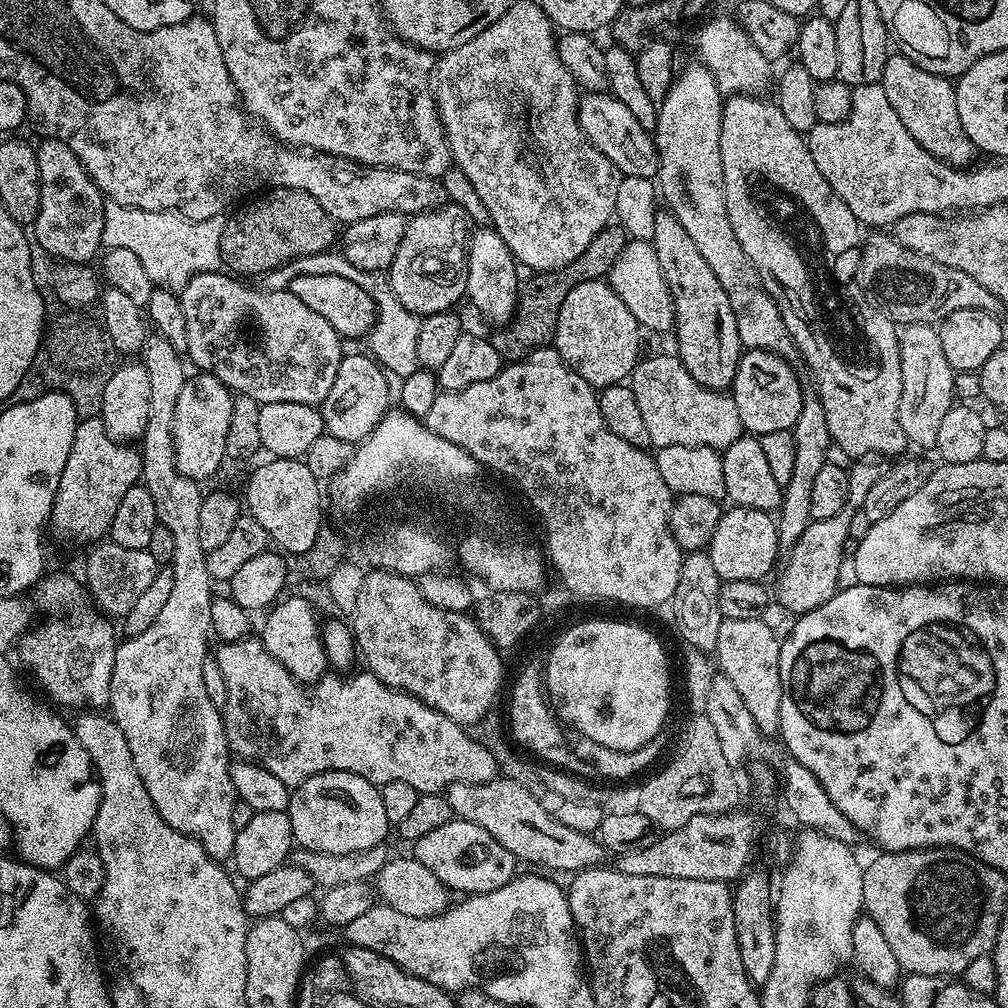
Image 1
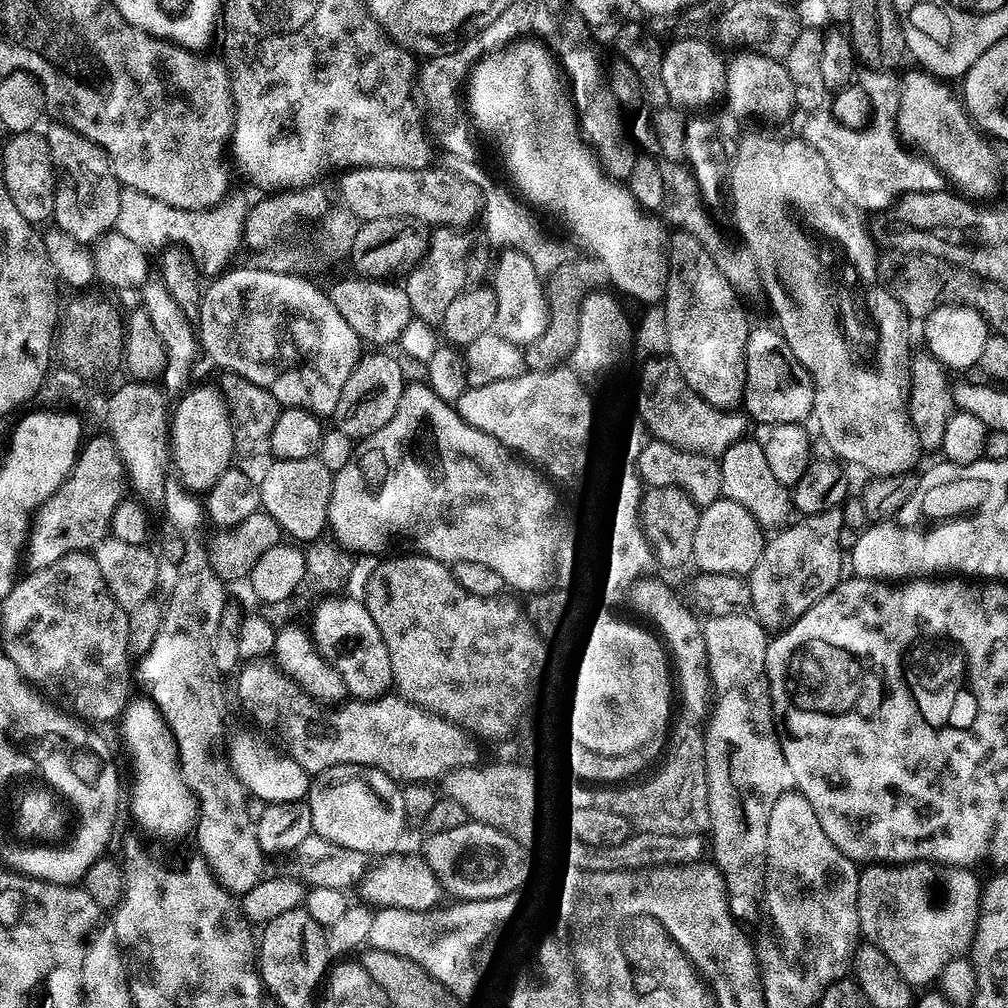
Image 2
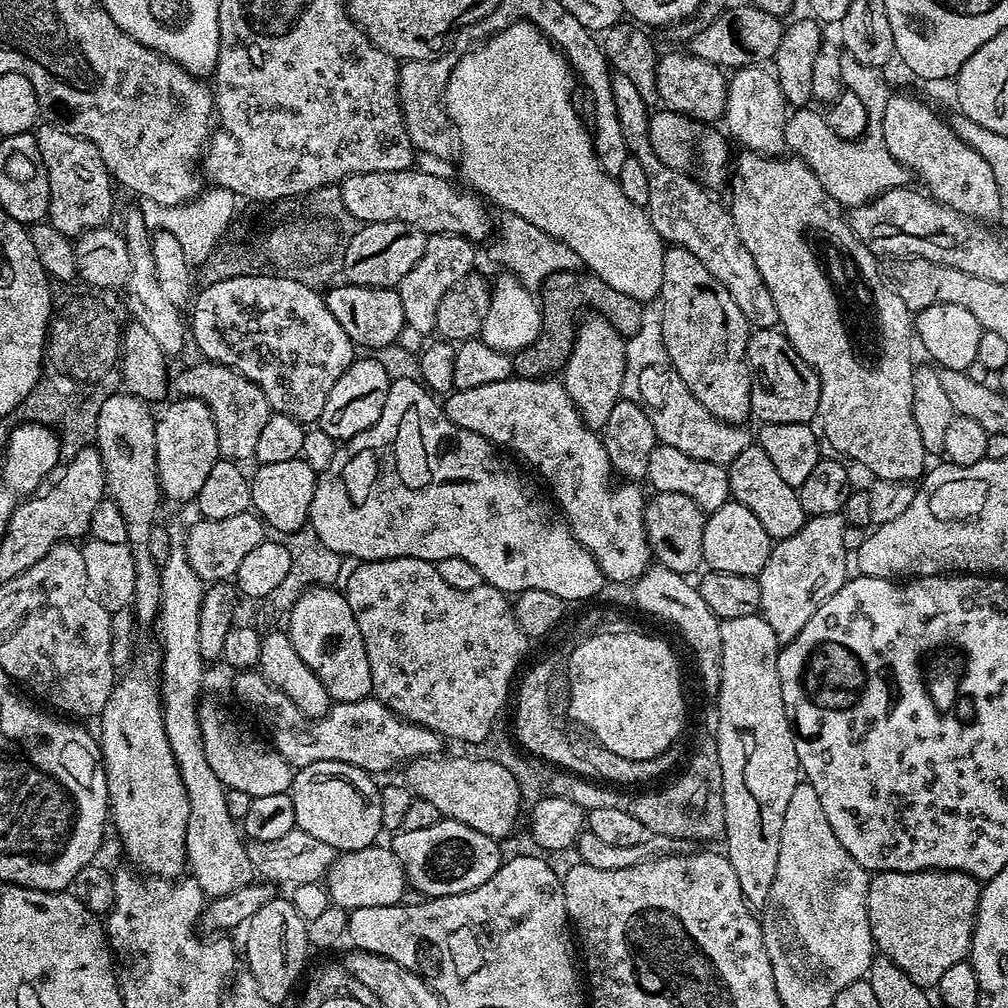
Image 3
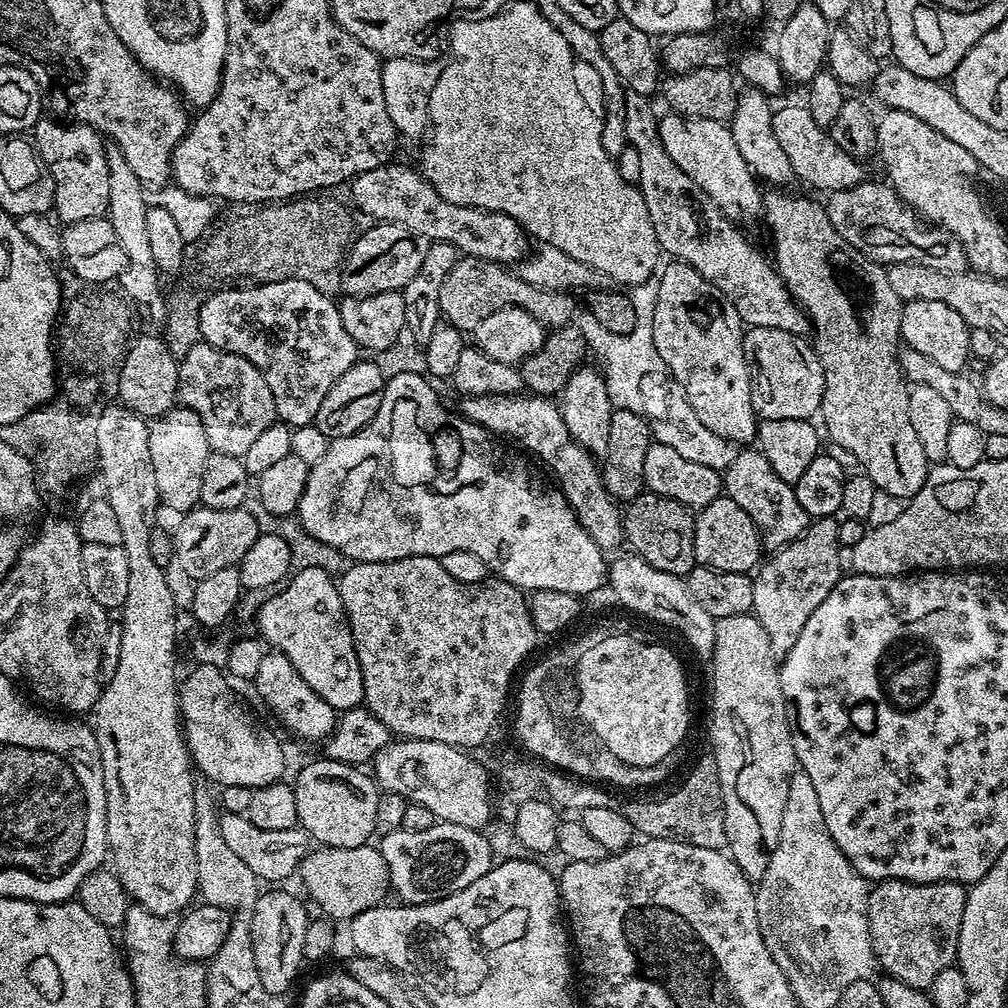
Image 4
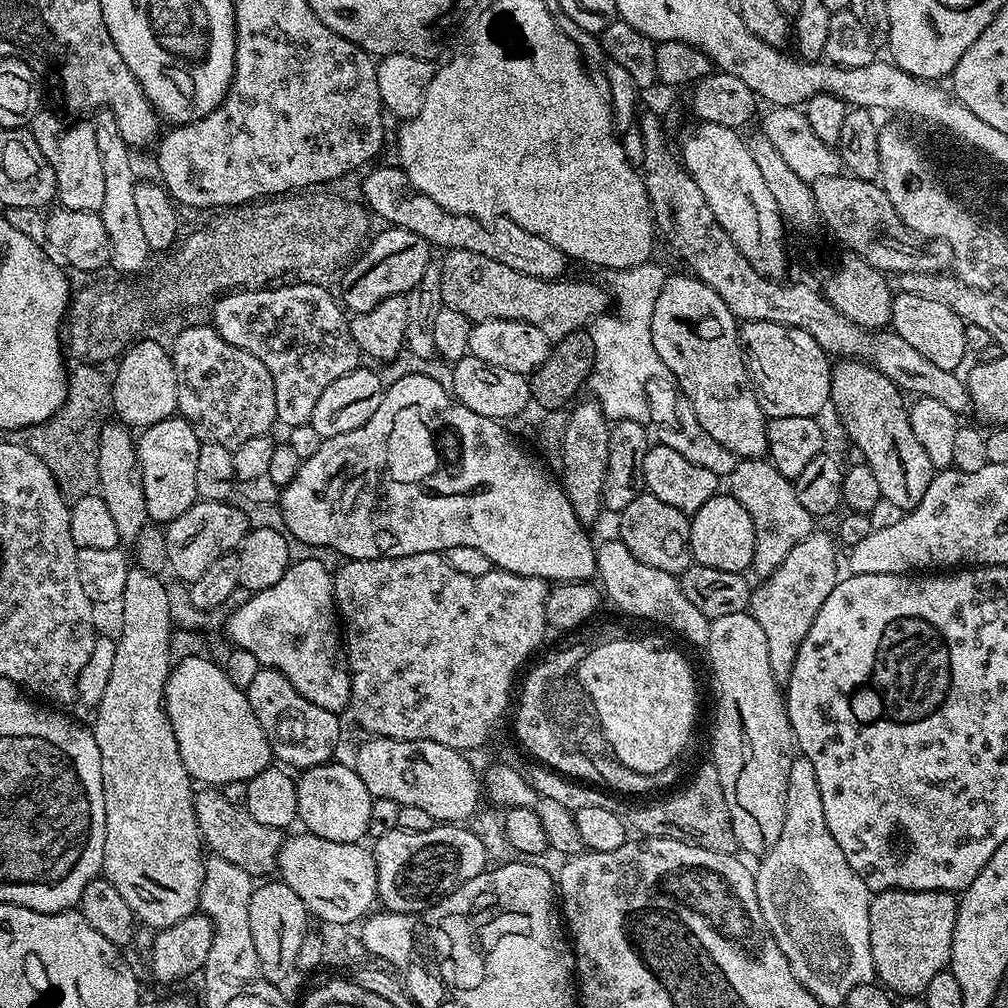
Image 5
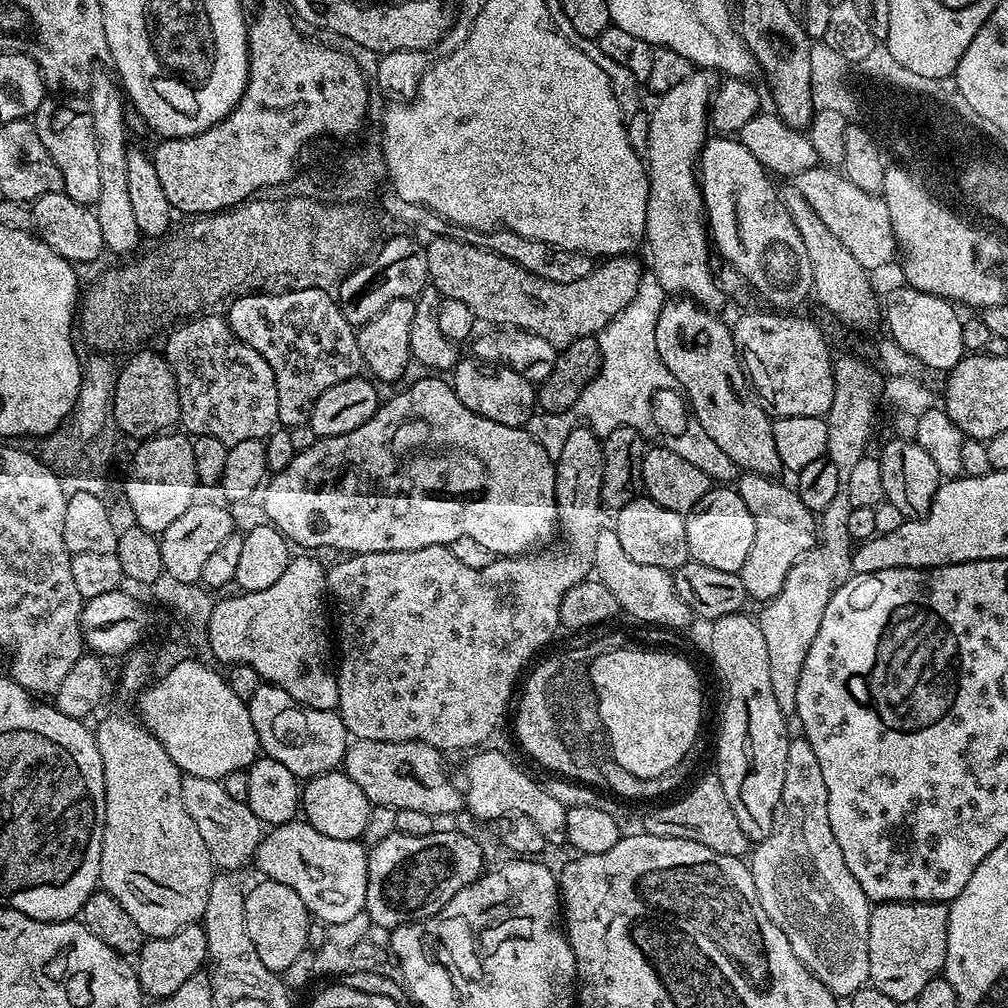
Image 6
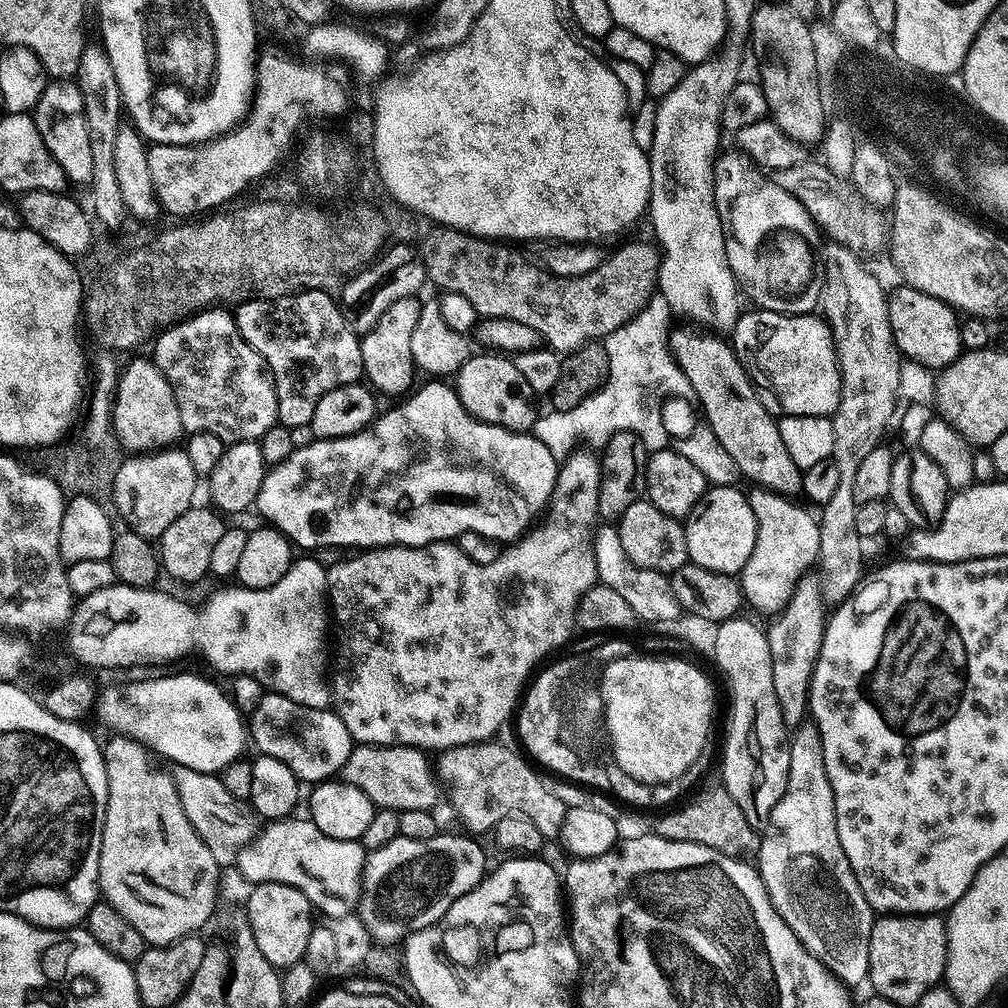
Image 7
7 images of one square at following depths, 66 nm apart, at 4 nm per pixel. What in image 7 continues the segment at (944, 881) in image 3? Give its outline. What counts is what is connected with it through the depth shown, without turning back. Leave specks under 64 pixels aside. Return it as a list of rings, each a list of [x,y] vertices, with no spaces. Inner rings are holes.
[[[884,914],[879,918],[873,919],[872,929],[870,930],[870,936],[868,938],[868,978],[867,983],[872,984],[871,991],[875,995],[886,998],[890,1002],[894,1002],[897,1006],[915,1005],[916,999],[920,997],[927,988],[939,985],[942,980],[942,973],[944,970],[944,958],[946,955],[946,940],[942,935],[942,920],[939,915],[936,914]]]

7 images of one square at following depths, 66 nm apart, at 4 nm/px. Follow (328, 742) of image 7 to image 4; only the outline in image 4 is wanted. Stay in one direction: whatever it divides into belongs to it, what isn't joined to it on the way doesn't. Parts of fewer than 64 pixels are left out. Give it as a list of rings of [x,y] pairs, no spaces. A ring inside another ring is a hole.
[[[275,650],[265,651],[262,658],[262,666],[258,669],[254,681],[254,687],[258,695],[264,699],[264,704],[280,719],[280,724],[288,732],[293,732],[300,740],[327,741],[338,723],[338,713],[330,706],[330,702],[322,702],[310,686],[302,679],[302,674],[290,666],[290,658],[286,658],[283,652]]]

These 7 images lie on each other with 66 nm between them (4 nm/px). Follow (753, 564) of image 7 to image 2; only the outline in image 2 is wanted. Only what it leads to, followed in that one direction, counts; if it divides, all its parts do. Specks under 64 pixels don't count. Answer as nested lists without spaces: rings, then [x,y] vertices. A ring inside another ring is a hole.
[[[745,438],[734,442],[730,450],[718,457],[718,463],[722,474],[722,493],[727,499],[746,506],[746,510],[750,510],[750,514],[754,514],[766,530],[776,530],[789,523],[788,515],[794,512],[793,493],[782,486],[782,482],[778,482],[778,477],[770,471],[766,457],[762,454],[762,446],[758,446],[756,439]]]

